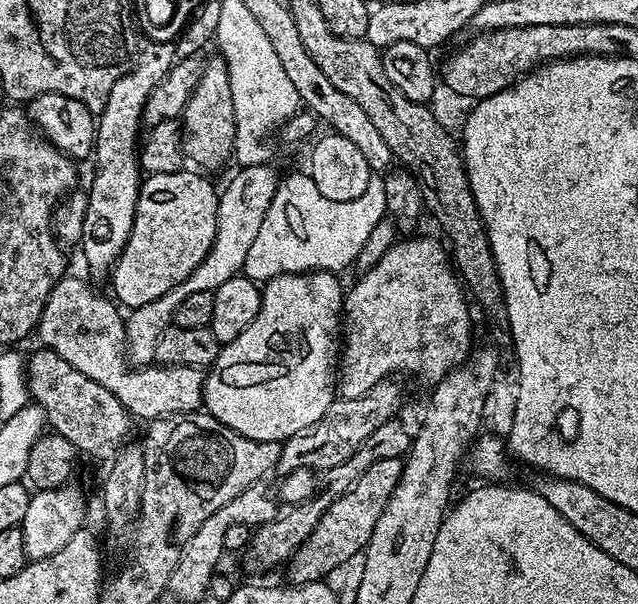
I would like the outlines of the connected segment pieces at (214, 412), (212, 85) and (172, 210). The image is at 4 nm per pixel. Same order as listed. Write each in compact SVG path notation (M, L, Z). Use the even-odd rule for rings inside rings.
M283 272L263 285L260 294L260 309L254 322L250 322L250 326L246 326L246 330L242 330L242 334L238 334L238 338L234 338L234 342L221 347L216 361L211 368L207 369L202 404L208 415L215 420L220 420L230 430L251 440L261 440L262 442L286 441L294 434L298 434L298 430L306 430L306 426L314 426L314 422L318 422L324 417L326 410L338 396L338 345L342 340L342 313L346 295L345 289L343 287L340 289L340 279L341 277L334 272Z
M219 54L200 70L198 86L190 94L182 113L183 155L193 160L201 173L213 174L227 160L233 159L235 146L235 120L233 95L230 94L230 78L227 74L225 60Z
M191 171L149 175L141 183L129 240L110 271L111 295L125 309L162 298L166 290L178 286L208 256L216 237L220 198L207 175Z

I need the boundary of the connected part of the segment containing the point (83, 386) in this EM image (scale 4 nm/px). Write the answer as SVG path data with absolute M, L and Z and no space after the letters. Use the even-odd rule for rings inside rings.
M41 347L39 351L26 360L28 395L31 403L43 410L47 427L73 444L77 453L85 452L104 461L114 457L129 439L133 417L106 386L98 386L94 378L86 378L86 374L74 370L70 362L58 358L49 348Z

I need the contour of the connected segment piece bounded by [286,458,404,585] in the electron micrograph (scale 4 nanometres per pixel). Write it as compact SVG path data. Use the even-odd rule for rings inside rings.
M382 458L382 462L374 462L349 492L344 492L336 501L322 514L318 526L306 538L304 550L306 562L301 553L296 553L288 559L286 571L288 571L289 585L293 584L315 584L328 578L331 567L338 567L343 562L344 556L350 554L359 557L370 542L370 534L374 534L374 526L378 526L378 518L382 518L382 510L390 502L394 490L400 479L404 477L404 460L401 458Z

